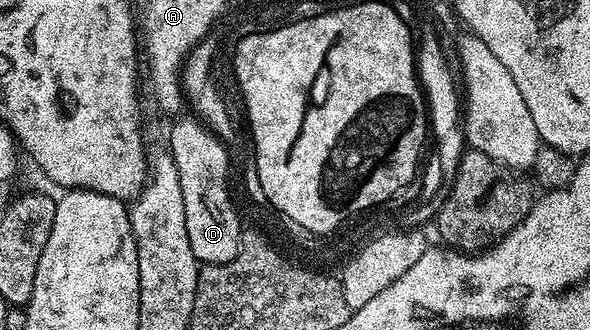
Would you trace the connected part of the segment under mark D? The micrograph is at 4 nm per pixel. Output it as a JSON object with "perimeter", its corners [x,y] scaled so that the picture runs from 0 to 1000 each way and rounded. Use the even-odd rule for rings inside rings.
{"perimeter":[[[327,348],[302,352],[288,379],[293,382],[286,391],[283,448],[297,482],[297,506],[303,506],[303,567],[310,573],[310,652],[317,652],[324,761],[341,803],[392,797],[405,761],[405,664],[385,558],[392,536],[390,455]]]}

